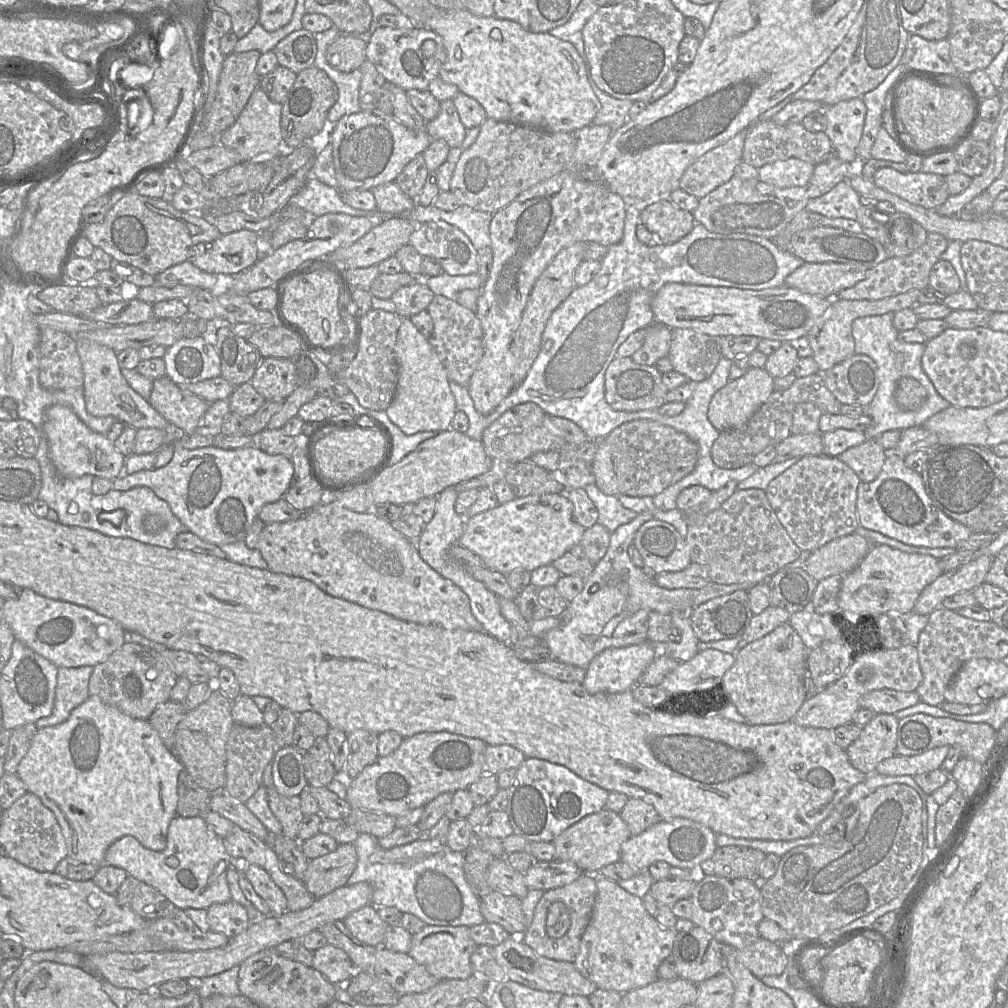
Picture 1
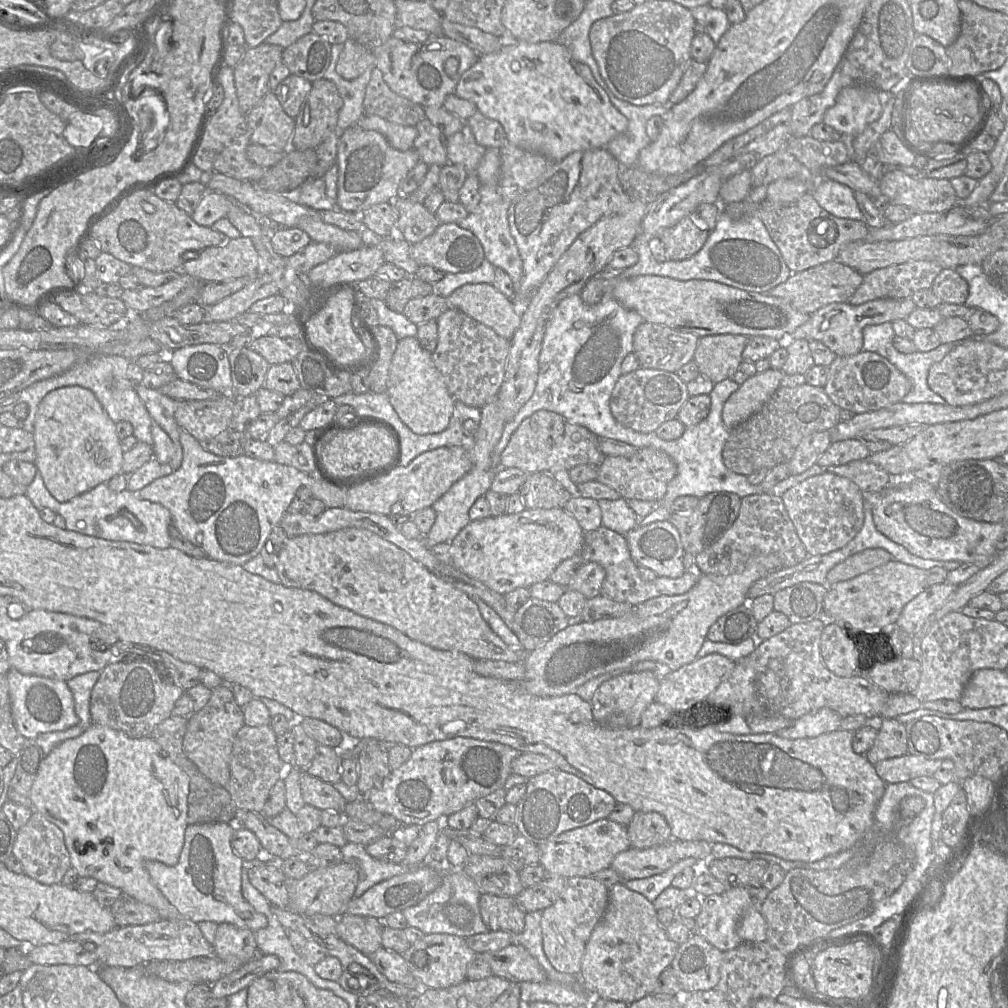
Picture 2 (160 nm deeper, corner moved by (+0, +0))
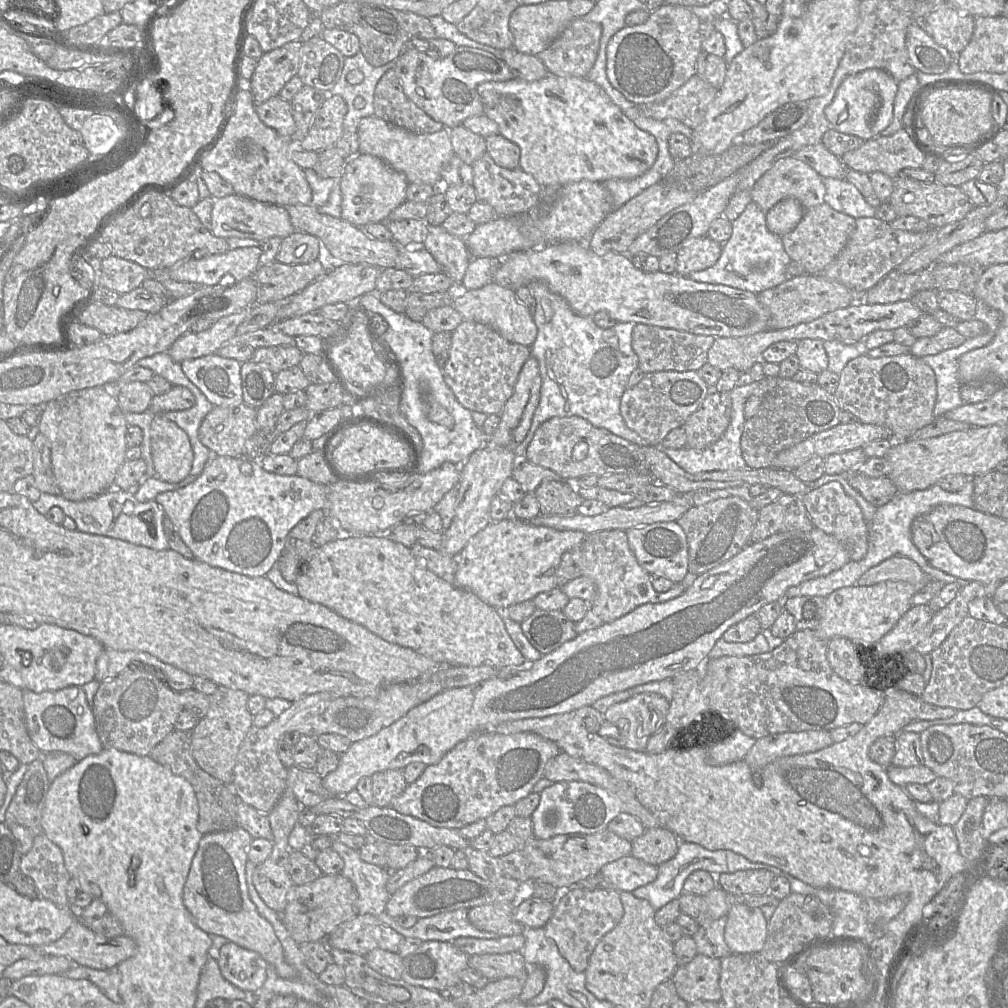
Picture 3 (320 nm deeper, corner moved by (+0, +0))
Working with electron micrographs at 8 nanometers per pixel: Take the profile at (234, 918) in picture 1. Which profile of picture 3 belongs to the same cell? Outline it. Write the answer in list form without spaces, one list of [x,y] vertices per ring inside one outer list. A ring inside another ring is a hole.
[[[231,941],[221,947],[218,964],[223,977],[247,993],[257,993],[266,980],[267,962]]]

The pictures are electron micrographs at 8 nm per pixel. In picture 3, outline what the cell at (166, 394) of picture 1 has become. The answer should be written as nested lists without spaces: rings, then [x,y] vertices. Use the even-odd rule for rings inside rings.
[[[245,403],[214,406],[199,427],[199,440],[219,456],[242,456],[246,441],[257,431],[257,409]]]

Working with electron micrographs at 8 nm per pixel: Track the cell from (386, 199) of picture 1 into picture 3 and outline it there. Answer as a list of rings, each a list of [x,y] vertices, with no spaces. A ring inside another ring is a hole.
[[[428,225],[422,248],[433,256],[442,273],[454,284],[461,284],[472,259],[463,239],[448,233],[440,225]]]

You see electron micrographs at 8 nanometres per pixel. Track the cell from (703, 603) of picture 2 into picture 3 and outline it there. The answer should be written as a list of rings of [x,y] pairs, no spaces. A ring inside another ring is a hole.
[[[813,527],[810,531],[787,531],[772,535],[761,541],[750,543],[739,554],[732,557],[723,564],[698,575],[693,582],[692,586],[686,589],[680,596],[662,603],[647,603],[638,606],[628,614],[614,620],[610,623],[603,623],[596,629],[588,630],[581,634],[578,634],[572,640],[569,640],[562,644],[559,648],[551,653],[543,655],[538,661],[533,662],[529,669],[515,673],[507,677],[493,677],[488,680],[460,688],[454,688],[442,693],[437,694],[430,700],[412,708],[406,715],[394,722],[388,727],[383,728],[377,734],[365,738],[356,742],[353,742],[349,749],[340,754],[339,764],[337,768],[323,778],[323,785],[331,797],[342,797],[345,794],[356,788],[358,781],[363,777],[371,777],[374,773],[384,770],[402,770],[408,764],[412,762],[422,762],[425,765],[435,765],[440,762],[443,756],[453,749],[458,743],[470,738],[473,735],[482,733],[488,728],[492,728],[500,723],[519,720],[525,718],[542,718],[556,714],[564,714],[577,710],[584,706],[592,706],[598,699],[616,693],[627,690],[629,688],[665,679],[673,679],[676,675],[684,673],[689,670],[696,669],[700,664],[704,664],[707,661],[709,652],[714,647],[715,643],[723,637],[723,634],[733,625],[744,620],[752,614],[756,614],[758,610],[764,605],[783,600],[787,590],[796,586],[804,581],[814,578],[826,576],[831,572],[840,569],[846,563],[850,561],[849,552],[846,546],[838,541],[835,537],[826,534],[822,530]]]

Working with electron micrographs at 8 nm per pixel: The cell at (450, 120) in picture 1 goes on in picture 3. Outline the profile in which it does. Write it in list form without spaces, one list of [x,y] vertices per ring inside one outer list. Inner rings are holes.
[[[487,153],[472,164],[473,187],[478,200],[495,210],[498,218],[522,217],[532,208],[539,196],[541,186],[521,169],[506,169],[499,166]]]

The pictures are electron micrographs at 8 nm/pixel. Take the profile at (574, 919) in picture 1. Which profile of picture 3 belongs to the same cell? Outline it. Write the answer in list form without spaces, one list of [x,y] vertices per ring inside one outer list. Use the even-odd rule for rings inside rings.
[[[571,887],[562,890],[555,902],[552,917],[543,928],[545,936],[556,943],[560,954],[570,966],[576,972],[585,972],[596,945],[621,921],[623,915],[624,909],[618,890]]]

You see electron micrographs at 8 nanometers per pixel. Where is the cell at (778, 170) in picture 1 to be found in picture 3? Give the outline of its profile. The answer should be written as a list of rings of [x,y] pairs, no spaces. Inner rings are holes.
[[[782,199],[765,213],[767,227],[782,237],[796,228],[804,212],[803,206],[796,199]]]

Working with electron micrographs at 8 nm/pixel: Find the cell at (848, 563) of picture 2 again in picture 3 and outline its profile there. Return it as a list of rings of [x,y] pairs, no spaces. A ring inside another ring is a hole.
[[[892,556],[866,571],[858,580],[859,586],[871,586],[883,581],[903,581],[919,591],[932,578],[912,559],[905,556]]]

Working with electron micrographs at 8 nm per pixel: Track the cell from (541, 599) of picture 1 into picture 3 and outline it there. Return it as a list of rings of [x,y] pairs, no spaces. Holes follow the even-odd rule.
[[[536,608],[521,629],[531,645],[545,655],[577,636],[575,624],[562,611]]]

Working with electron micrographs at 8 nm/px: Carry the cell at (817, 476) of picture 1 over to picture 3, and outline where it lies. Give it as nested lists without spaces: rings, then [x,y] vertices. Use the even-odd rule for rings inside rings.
[[[831,481],[818,488],[809,489],[800,497],[815,528],[843,543],[850,560],[859,561],[865,557],[868,550],[868,524],[858,503],[845,492],[839,482]]]

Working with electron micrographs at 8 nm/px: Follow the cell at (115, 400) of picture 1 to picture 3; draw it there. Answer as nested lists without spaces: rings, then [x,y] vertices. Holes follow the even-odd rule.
[[[219,455],[206,464],[201,474],[192,483],[179,489],[162,492],[155,497],[155,501],[163,508],[166,516],[171,519],[175,529],[186,546],[192,551],[195,559],[213,567],[222,568],[249,577],[265,576],[267,572],[276,565],[290,530],[312,511],[318,509],[326,511],[327,507],[326,485],[315,483],[299,475],[278,475],[267,472],[259,465],[258,460],[250,459],[248,457]]]

